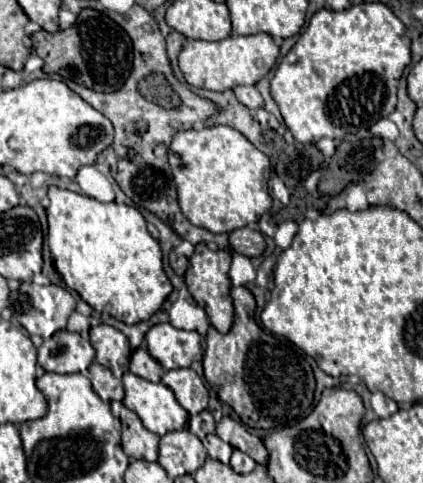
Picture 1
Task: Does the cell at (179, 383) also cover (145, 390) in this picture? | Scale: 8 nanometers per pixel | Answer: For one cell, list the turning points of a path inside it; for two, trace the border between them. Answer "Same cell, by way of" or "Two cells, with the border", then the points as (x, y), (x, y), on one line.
Two cells, with the border (161, 382), (166, 387), (172, 389), (178, 403), (188, 411), (189, 416)

